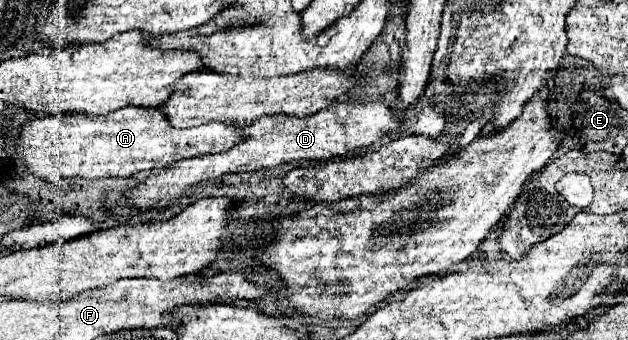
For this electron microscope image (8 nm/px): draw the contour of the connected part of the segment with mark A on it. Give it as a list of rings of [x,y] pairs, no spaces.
[[[127,106],[106,116],[45,116],[23,126],[17,152],[29,170],[51,182],[63,178],[133,176],[135,172],[167,168],[183,158],[229,150],[239,142],[241,126],[233,122],[207,122],[195,128],[175,128],[161,108]]]

